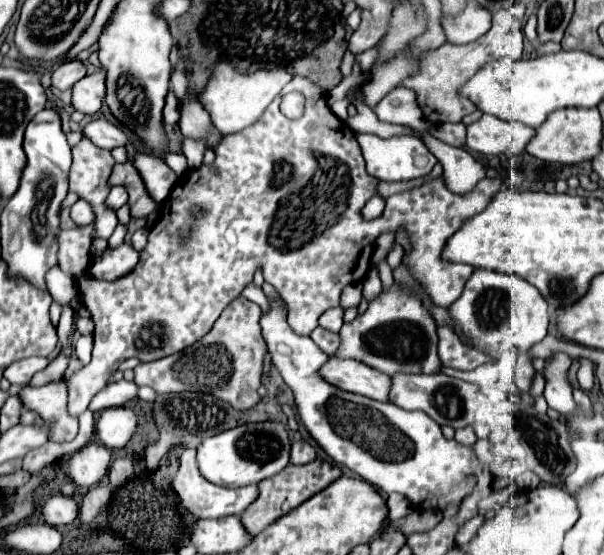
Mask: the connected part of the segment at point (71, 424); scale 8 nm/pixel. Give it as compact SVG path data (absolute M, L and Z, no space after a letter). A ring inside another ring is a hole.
M61 381L41 387L23 387L19 399L49 425L49 441L71 441L77 435L77 419L67 417L67 389Z

